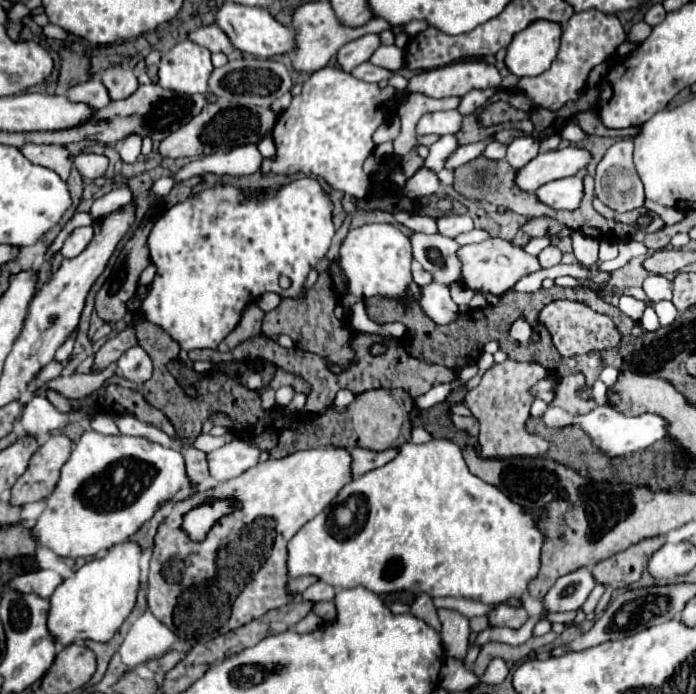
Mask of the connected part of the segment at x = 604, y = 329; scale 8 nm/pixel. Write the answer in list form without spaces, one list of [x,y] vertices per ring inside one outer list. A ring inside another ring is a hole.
[[[569,299],[551,301],[539,313],[539,321],[547,327],[551,339],[553,339],[553,345],[557,347],[557,351],[563,357],[575,357],[575,355],[583,355],[589,351],[613,349],[621,341],[621,333],[619,333],[617,325],[613,323],[613,319],[609,315],[601,315],[601,313],[593,311],[589,305],[585,305],[581,301],[569,301]]]

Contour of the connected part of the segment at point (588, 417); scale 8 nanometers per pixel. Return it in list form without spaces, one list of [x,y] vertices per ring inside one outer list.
[[[597,405],[595,409],[591,409],[585,415],[571,415],[561,407],[549,407],[547,413],[543,415],[543,421],[545,421],[547,427],[553,427],[553,429],[563,429],[563,427],[569,427],[569,425],[579,427],[581,431],[585,431],[591,437],[593,445],[609,459],[629,457],[637,451],[647,449],[649,445],[653,445],[655,441],[659,441],[667,435],[667,421],[663,417],[651,415],[651,413],[645,413],[645,415],[639,415],[639,417],[627,417],[627,415],[615,411],[609,405]]]

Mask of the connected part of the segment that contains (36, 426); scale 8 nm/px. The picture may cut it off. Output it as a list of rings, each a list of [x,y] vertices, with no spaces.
[[[35,395],[23,409],[21,417],[23,435],[39,439],[51,431],[61,429],[63,425],[67,425],[67,417],[59,413],[45,397]]]

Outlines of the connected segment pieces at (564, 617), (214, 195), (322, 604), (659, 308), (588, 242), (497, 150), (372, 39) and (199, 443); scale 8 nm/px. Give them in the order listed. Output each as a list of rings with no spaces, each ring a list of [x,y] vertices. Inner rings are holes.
[[[571,611],[571,612],[561,612],[561,613],[547,613],[543,618],[547,619],[551,623],[562,623],[565,625],[570,625],[570,619],[572,623],[575,616],[576,612]]]
[[[315,177],[295,179],[275,191],[239,189],[229,183],[217,183],[173,205],[153,225],[147,247],[157,273],[143,299],[141,311],[147,321],[167,331],[181,349],[217,349],[237,327],[243,309],[255,303],[263,293],[277,293],[281,299],[301,299],[307,293],[307,275],[327,255],[333,235],[333,203]],[[239,195],[247,199],[239,201]],[[281,275],[291,279],[289,289],[279,287]]]
[[[317,601],[313,603],[313,613],[319,615],[323,621],[333,621],[337,611],[335,611],[335,605],[331,601]]]
[[[659,301],[659,303],[653,305],[653,309],[655,309],[655,313],[659,317],[659,323],[663,327],[671,325],[673,319],[675,319],[675,315],[677,315],[677,309],[675,309],[675,305],[671,301]]]
[[[579,231],[571,233],[571,241],[573,241],[573,253],[579,259],[579,263],[583,265],[593,265],[597,263],[597,255],[599,255],[599,243],[597,239],[591,239]]]
[[[493,141],[493,143],[487,145],[487,149],[485,149],[483,155],[487,159],[505,159],[505,153],[507,153],[507,145],[503,145],[499,141]]]
[[[363,35],[339,49],[337,53],[339,65],[343,67],[343,71],[351,71],[353,67],[369,61],[369,57],[375,53],[379,45],[381,45],[379,35]]]
[[[199,435],[197,437],[197,441],[195,441],[195,447],[197,449],[201,449],[201,451],[213,451],[213,449],[217,449],[217,447],[221,447],[221,445],[225,445],[227,441],[231,441],[233,439],[233,435],[223,435],[223,437],[213,437],[213,435]]]

